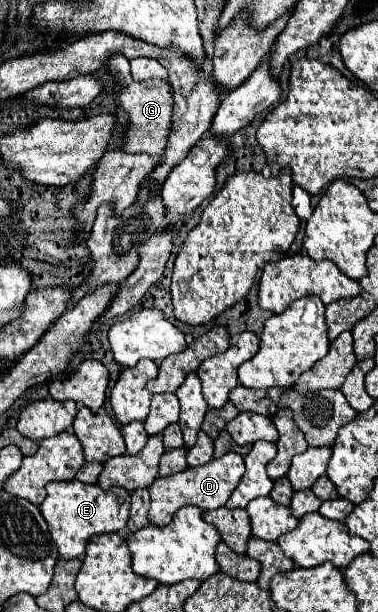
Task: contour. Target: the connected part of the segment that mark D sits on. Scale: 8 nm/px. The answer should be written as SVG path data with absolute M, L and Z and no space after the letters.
M228 452L222 458L214 458L204 466L198 468L186 468L180 474L174 476L166 476L166 478L156 478L154 484L148 488L150 490L150 512L148 512L148 520L156 526L166 526L172 522L176 510L180 510L182 506L198 506L202 510L216 510L222 508L226 504L226 500L230 498L230 494L234 492L234 488L238 486L240 478L244 476L244 458L236 452Z

